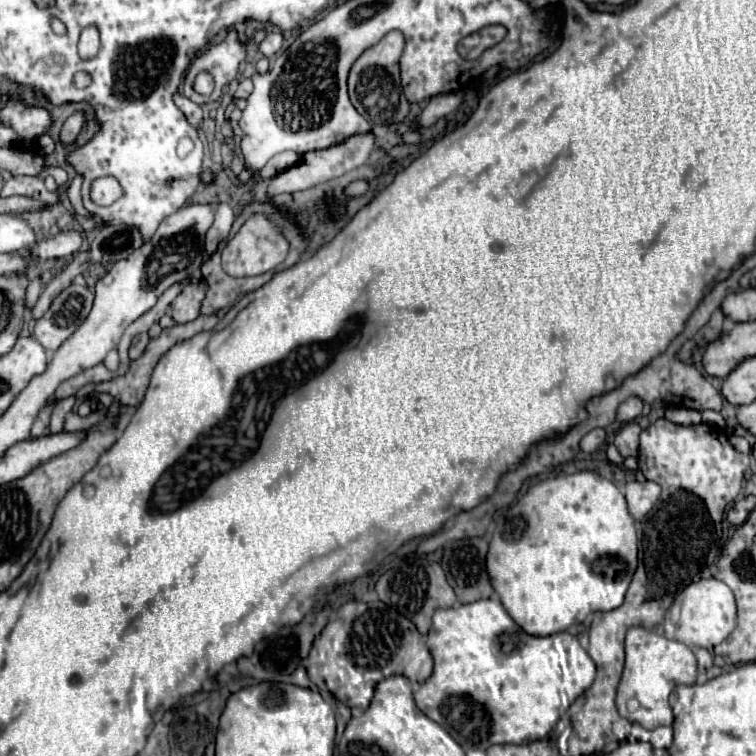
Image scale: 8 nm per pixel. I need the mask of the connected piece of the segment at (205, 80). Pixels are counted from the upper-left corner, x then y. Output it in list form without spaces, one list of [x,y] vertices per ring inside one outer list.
[[[199,73],[197,79],[195,79],[195,89],[201,93],[201,95],[209,95],[211,93],[211,75],[209,73]]]

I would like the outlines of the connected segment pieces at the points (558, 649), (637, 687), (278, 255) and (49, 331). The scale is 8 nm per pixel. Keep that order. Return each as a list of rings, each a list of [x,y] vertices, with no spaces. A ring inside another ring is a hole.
[[[481,599],[469,605],[437,609],[433,615],[433,627],[427,635],[427,647],[435,661],[435,669],[419,691],[415,691],[415,703],[463,749],[487,749],[492,745],[522,744],[543,739],[557,725],[561,713],[587,687],[591,687],[595,679],[595,663],[587,652],[589,626],[593,617],[594,613],[589,613],[583,621],[569,625],[565,631],[549,637],[533,637],[525,633],[507,613],[503,613],[499,599]],[[471,689],[475,689],[472,697],[469,695]]]
[[[631,627],[627,631],[627,639],[625,639],[627,659],[625,659],[625,669],[623,669],[619,689],[617,689],[615,703],[621,717],[639,724],[633,725],[632,723],[632,730],[625,741],[630,743],[640,741],[637,739],[639,731],[651,732],[660,726],[673,725],[674,717],[671,707],[669,707],[669,693],[677,685],[705,685],[707,681],[745,665],[745,663],[723,667],[712,665],[705,669],[705,667],[699,667],[699,659],[695,653],[697,649],[705,649],[705,647],[687,647],[685,643],[671,641],[671,639],[657,635],[653,631],[647,631],[643,627]],[[634,726],[637,727],[636,732]]]
[[[253,213],[239,229],[239,233],[227,241],[221,257],[223,257],[223,269],[225,273],[233,277],[251,277],[261,275],[265,271],[275,269],[285,259],[285,235],[273,227],[273,223],[267,219],[265,213]]]
[[[71,285],[61,291],[47,313],[35,325],[35,339],[49,351],[59,349],[59,345],[77,331],[85,321],[93,305],[93,293],[83,285]]]

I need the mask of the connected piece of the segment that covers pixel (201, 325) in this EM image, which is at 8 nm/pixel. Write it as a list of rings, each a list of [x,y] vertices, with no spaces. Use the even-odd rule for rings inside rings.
[[[199,315],[195,321],[189,321],[189,323],[183,323],[183,325],[175,325],[175,327],[171,327],[171,329],[163,329],[157,339],[151,339],[151,341],[149,341],[145,353],[143,353],[137,361],[131,361],[129,371],[127,371],[123,377],[117,377],[117,379],[111,379],[111,381],[107,381],[107,383],[99,383],[99,385],[87,385],[87,387],[83,387],[81,391],[77,391],[75,395],[77,395],[77,397],[87,397],[87,395],[93,393],[93,391],[97,391],[97,393],[109,393],[109,395],[115,397],[121,405],[125,405],[125,407],[129,407],[129,409],[135,409],[135,407],[141,403],[141,399],[143,399],[143,395],[145,395],[145,391],[147,391],[147,383],[149,383],[151,373],[153,373],[153,369],[155,369],[155,363],[161,359],[161,355],[163,355],[167,349],[171,349],[175,343],[181,343],[181,341],[185,341],[185,339],[191,339],[191,337],[193,337],[195,333],[199,333],[199,331],[209,331],[209,329],[213,329],[213,327],[217,325],[217,321],[219,321],[217,315]]]

